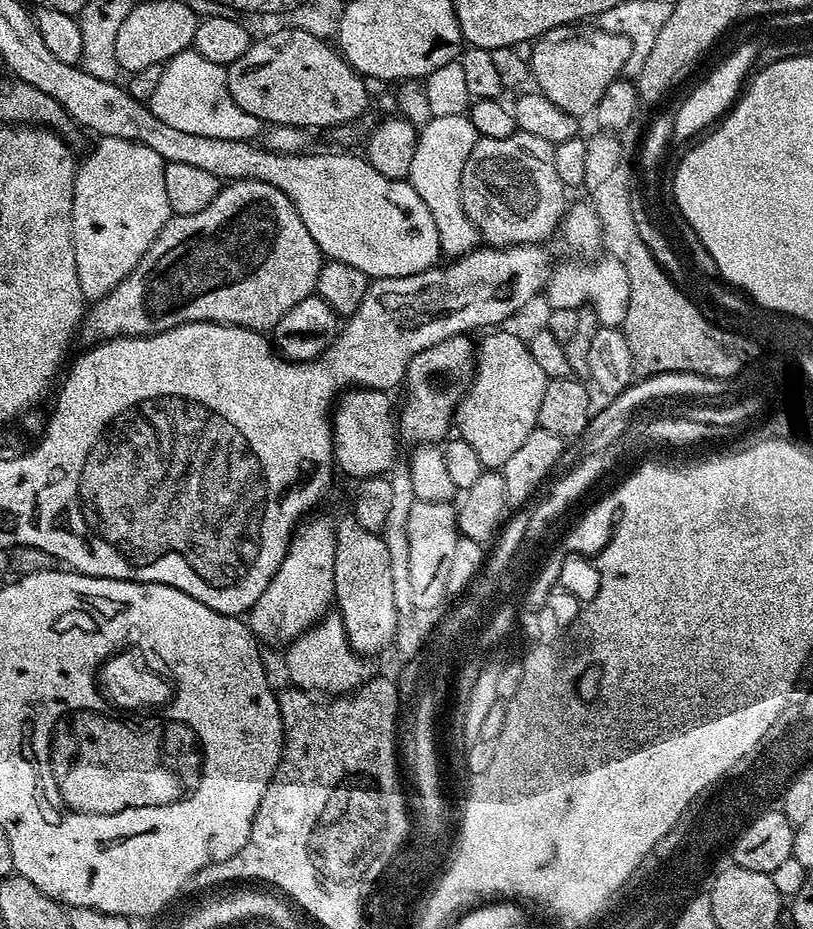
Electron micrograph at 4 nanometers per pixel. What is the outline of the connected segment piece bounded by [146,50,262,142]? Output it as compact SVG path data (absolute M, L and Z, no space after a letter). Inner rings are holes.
M195 50L180 52L169 58L162 67L162 79L158 87L146 103L154 115L166 122L166 126L174 126L174 130L186 130L186 134L206 134L206 138L252 142L262 132L262 121L254 118L254 114L246 114L246 110L234 102L228 89L225 65L208 61Z

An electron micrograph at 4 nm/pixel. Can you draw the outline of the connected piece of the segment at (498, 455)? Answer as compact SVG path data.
M492 330L478 344L476 371L454 417L459 439L474 446L485 469L500 470L538 426L538 406L549 378L530 355L527 343L512 332Z

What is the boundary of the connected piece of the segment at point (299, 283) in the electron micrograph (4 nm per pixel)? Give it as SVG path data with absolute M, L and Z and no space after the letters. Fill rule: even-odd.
M233 180L221 187L220 193L214 198L214 202L210 202L210 206L206 206L206 210L198 210L198 214L173 216L168 220L166 226L162 226L158 238L154 238L150 250L146 250L146 254L138 262L136 269L130 274L126 274L126 278L122 278L122 282L118 282L118 286L112 288L110 294L95 301L87 309L82 321L82 328L83 331L85 328L93 336L91 339L96 342L114 340L117 336L156 336L160 332L174 330L178 326L194 322L233 324L236 328L250 328L253 332L264 332L271 330L287 312L294 310L294 306L298 306L298 302L302 302L302 298L316 292L321 265L320 247L314 242L314 238L310 238L310 230L306 230L302 218L298 218L298 210L294 210L294 202L290 202L290 198L286 198L286 194L282 194L282 190L278 190L278 186L270 186L270 182L261 180Z

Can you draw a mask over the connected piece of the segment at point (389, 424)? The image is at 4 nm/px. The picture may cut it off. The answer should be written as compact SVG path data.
M357 387L355 390L348 390L339 397L338 403L335 405L334 411L331 415L332 417L332 449L336 455L335 467L340 468L348 476L353 476L356 482L361 482L372 476L384 476L385 474L391 473L393 471L394 465L397 463L396 460L396 444L398 445L398 420L394 415L394 408L392 412L392 400L387 391L378 388L362 388Z

